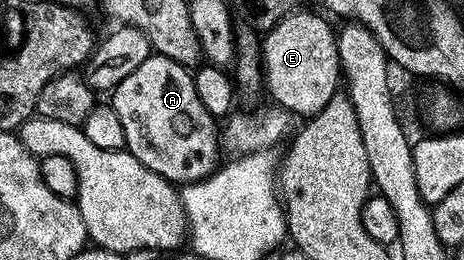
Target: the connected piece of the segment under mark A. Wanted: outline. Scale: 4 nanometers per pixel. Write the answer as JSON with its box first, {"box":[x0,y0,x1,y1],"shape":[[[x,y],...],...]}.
{"box":[111,55,223,183],"shape":[[[151,55],[117,84],[111,96],[115,115],[119,115],[119,120],[123,122],[125,149],[135,159],[139,159],[143,167],[161,174],[170,183],[201,181],[218,170],[223,157],[219,144],[219,125],[199,99],[194,74],[186,66],[160,55]]]}

